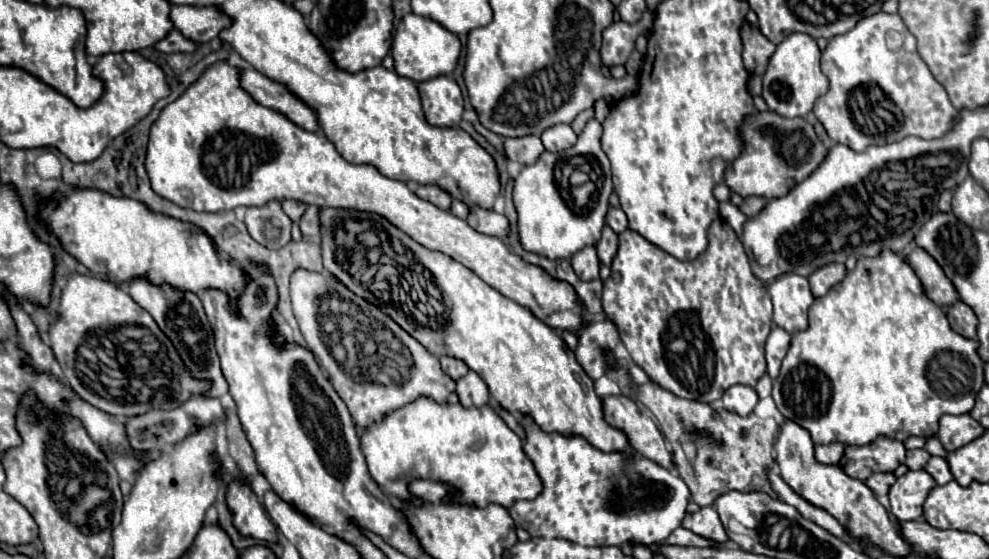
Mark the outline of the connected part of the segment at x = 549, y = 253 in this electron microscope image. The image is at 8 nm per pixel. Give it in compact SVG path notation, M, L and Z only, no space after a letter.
M588 120L586 128L578 134L578 142L568 148L564 154L574 156L574 154L582 154L582 156L592 156L599 163L603 175L604 186L599 190L597 202L588 214L580 216L576 212L572 212L566 202L560 198L560 192L554 186L554 164L558 154L554 152L542 152L542 156L538 158L536 164L532 166L524 166L520 176L514 182L514 206L518 212L518 228L520 228L520 242L526 250L546 256L550 260L556 258L570 258L574 252L582 250L584 246L596 244L600 240L602 234L602 226L604 226L604 218L608 212L608 198L613 192L613 182L611 166L608 157L601 147L602 124L598 120Z

